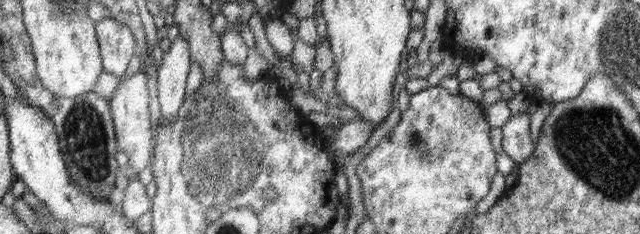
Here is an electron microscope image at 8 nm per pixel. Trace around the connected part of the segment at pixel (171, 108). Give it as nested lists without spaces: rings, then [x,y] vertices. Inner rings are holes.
[[[179,35],[178,38],[172,42],[168,51],[164,52],[164,59],[158,66],[158,102],[160,102],[160,113],[163,121],[172,123],[172,119],[176,117],[176,113],[180,111],[180,107],[184,104],[185,88],[187,85],[187,76],[191,69],[191,58],[188,50],[188,43]]]

